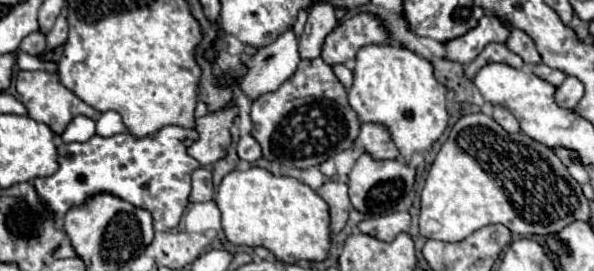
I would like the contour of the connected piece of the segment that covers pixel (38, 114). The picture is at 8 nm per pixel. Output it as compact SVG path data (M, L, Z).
M18 71L18 77L16 77L16 89L22 97L22 103L24 107L28 109L28 115L38 121L38 123L44 123L52 129L52 133L56 135L62 135L64 129L68 127L68 123L78 117L78 115L86 115L90 119L98 119L100 117L100 111L92 109L90 105L86 105L82 99L78 99L70 89L66 89L58 75L56 73L44 73L44 71Z

